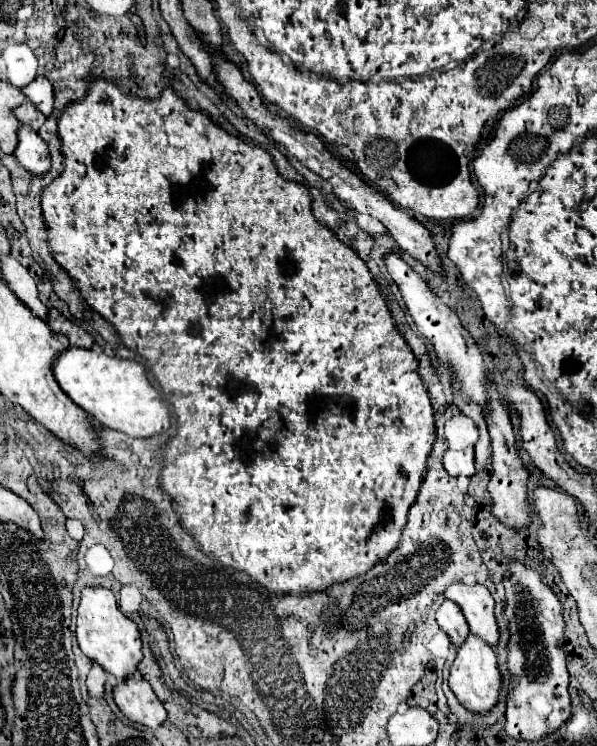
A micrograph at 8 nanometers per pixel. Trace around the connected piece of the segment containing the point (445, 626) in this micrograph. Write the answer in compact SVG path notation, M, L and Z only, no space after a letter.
M452 601L442 603L442 607L436 613L436 621L456 647L460 647L470 633L464 615L460 615L460 607L456 607L456 603L452 603Z

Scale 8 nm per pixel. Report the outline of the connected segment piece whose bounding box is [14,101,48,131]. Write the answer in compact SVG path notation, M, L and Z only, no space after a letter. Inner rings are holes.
M24 101L20 107L16 107L14 109L14 115L18 117L18 121L22 123L22 125L30 125L32 129L40 129L42 125L44 125L44 121L48 119L48 117L44 117L36 107L32 107L32 103L28 103L28 101Z

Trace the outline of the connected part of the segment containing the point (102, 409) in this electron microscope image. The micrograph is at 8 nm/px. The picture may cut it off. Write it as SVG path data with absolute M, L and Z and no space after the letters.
M70 347L56 359L54 377L78 407L96 417L106 429L122 431L140 439L156 437L170 429L170 411L162 395L150 383L144 365L138 361L108 357L102 349Z

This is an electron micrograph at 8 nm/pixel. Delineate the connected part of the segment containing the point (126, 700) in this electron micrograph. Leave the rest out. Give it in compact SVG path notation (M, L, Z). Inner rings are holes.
M138 675L128 677L122 685L114 687L114 701L124 717L134 723L156 729L166 721L164 705L154 695L150 683Z

